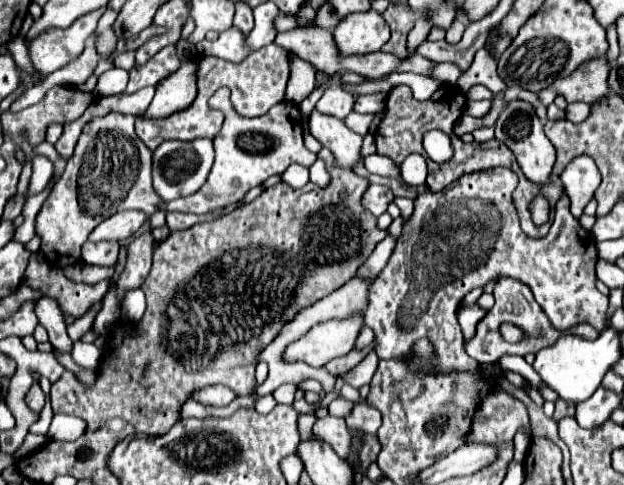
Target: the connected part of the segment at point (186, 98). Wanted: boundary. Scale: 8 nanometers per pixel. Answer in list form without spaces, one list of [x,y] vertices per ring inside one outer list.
[[[183,62],[177,72],[163,78],[157,84],[155,98],[149,104],[145,116],[169,116],[173,110],[181,110],[195,100],[195,66]]]

